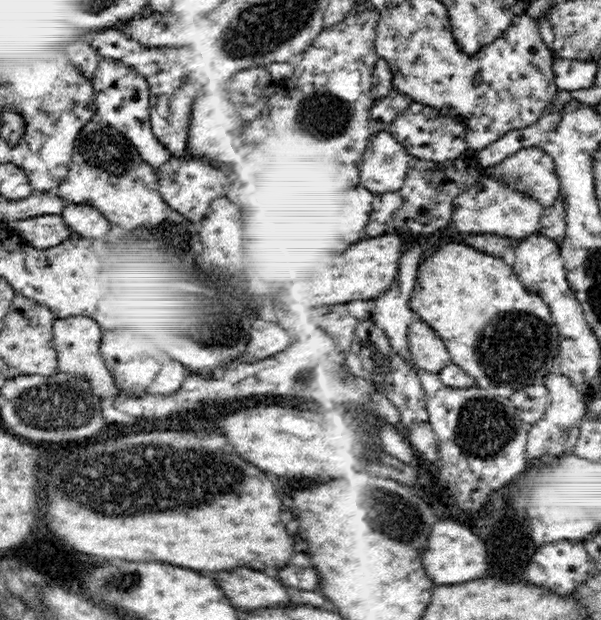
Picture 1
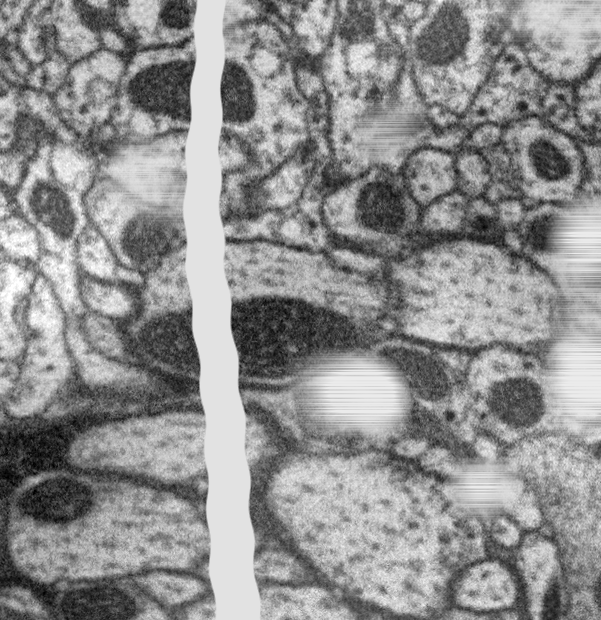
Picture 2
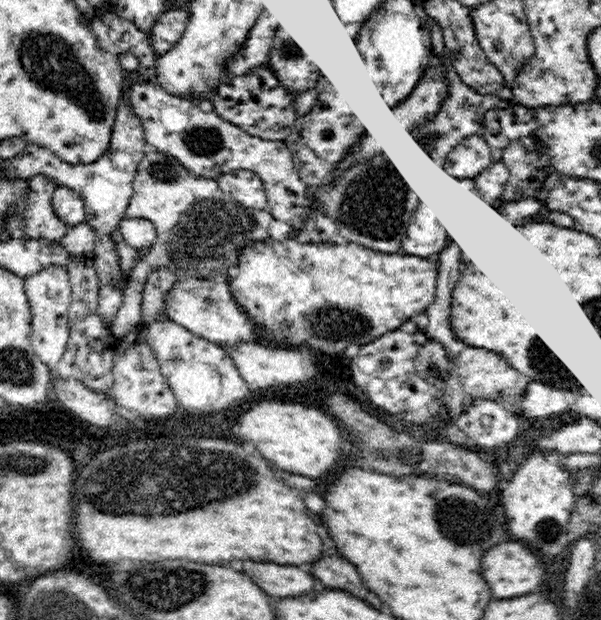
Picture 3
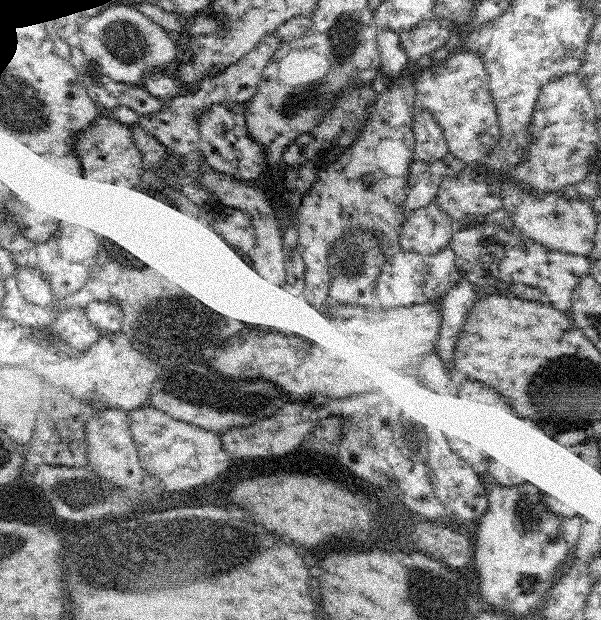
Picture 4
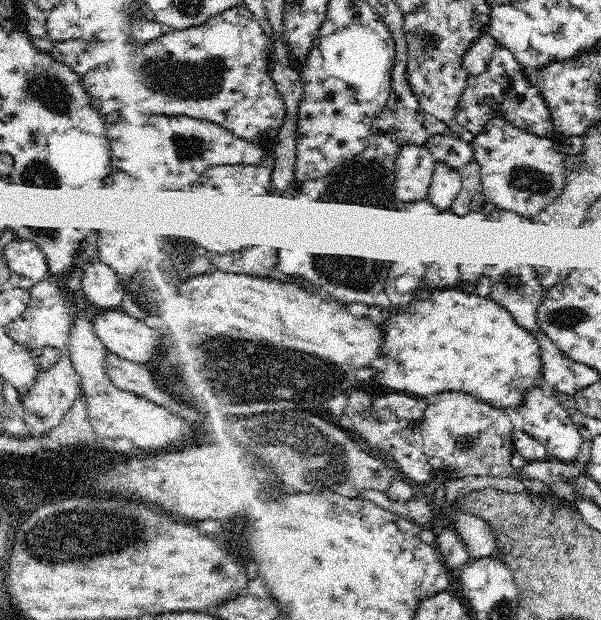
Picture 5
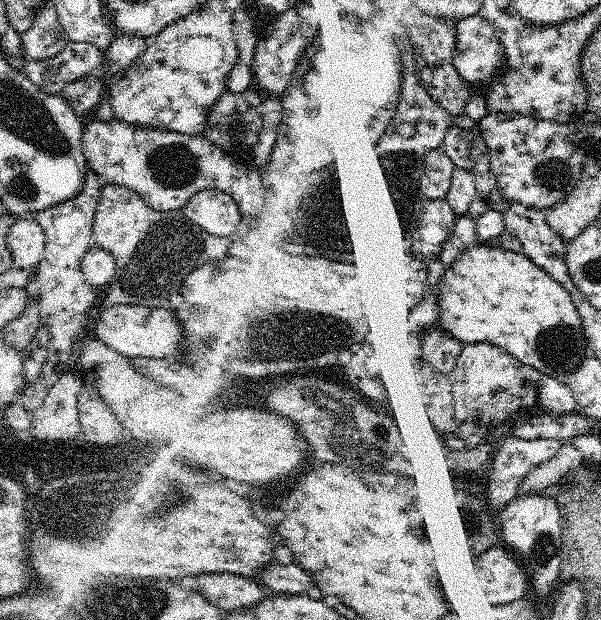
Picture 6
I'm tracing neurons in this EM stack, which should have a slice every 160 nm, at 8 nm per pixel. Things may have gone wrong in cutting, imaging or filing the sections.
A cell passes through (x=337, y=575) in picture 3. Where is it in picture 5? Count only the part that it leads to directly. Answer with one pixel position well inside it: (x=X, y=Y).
(x=249, y=613)

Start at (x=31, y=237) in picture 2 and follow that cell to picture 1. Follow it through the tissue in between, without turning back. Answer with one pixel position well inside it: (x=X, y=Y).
(x=13, y=184)

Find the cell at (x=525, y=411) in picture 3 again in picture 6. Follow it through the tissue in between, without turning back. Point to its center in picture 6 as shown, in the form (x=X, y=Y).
(x=554, y=395)

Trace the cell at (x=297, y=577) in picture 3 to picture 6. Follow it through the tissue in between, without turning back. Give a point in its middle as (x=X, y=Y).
(x=230, y=593)

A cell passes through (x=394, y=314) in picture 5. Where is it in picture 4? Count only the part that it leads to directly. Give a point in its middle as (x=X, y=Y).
(x=552, y=371)

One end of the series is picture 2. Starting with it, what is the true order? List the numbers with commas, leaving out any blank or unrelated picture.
2, 5, 6, 3, 4, 1

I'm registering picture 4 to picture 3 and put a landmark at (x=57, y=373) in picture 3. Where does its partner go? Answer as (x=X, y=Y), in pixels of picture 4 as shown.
(x=27, y=453)

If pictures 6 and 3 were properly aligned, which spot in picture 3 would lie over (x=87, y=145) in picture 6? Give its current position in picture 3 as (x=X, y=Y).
(x=129, y=117)

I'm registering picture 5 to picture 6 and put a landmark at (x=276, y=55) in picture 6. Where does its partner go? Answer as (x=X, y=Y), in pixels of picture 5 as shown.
(x=291, y=41)

